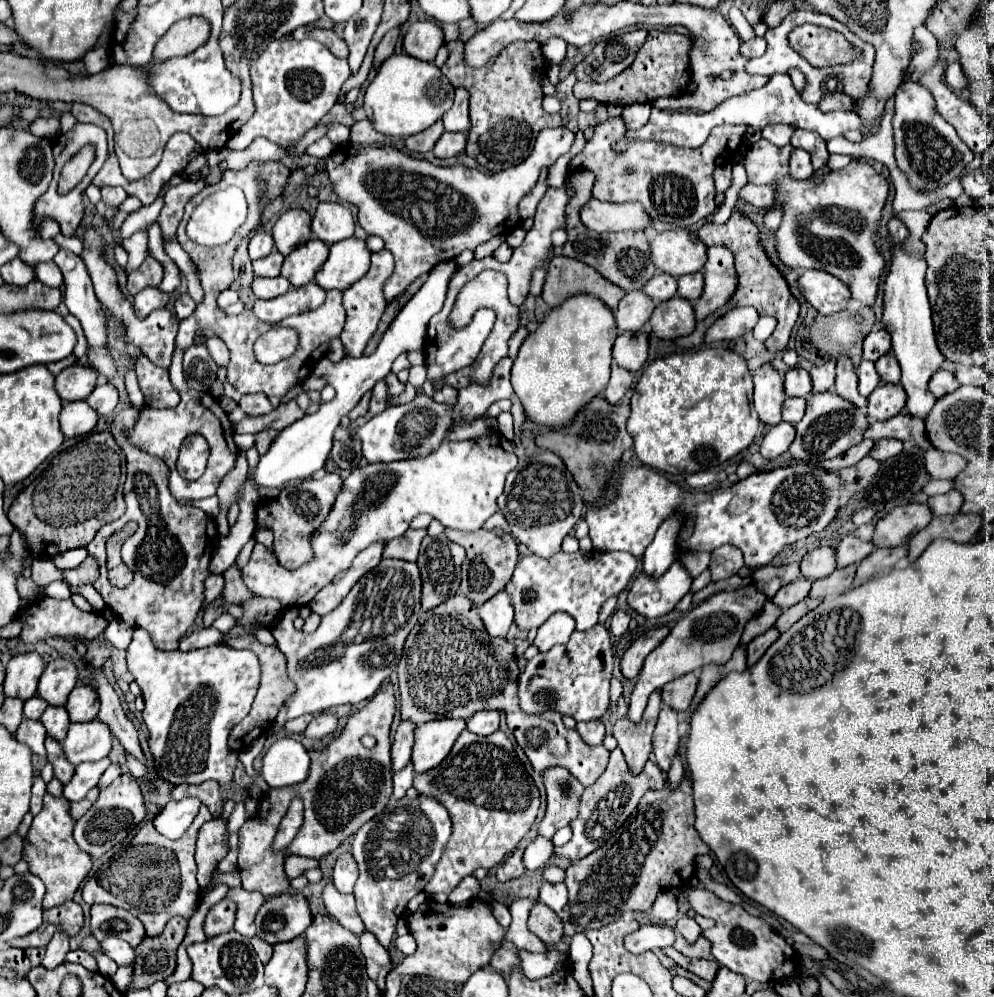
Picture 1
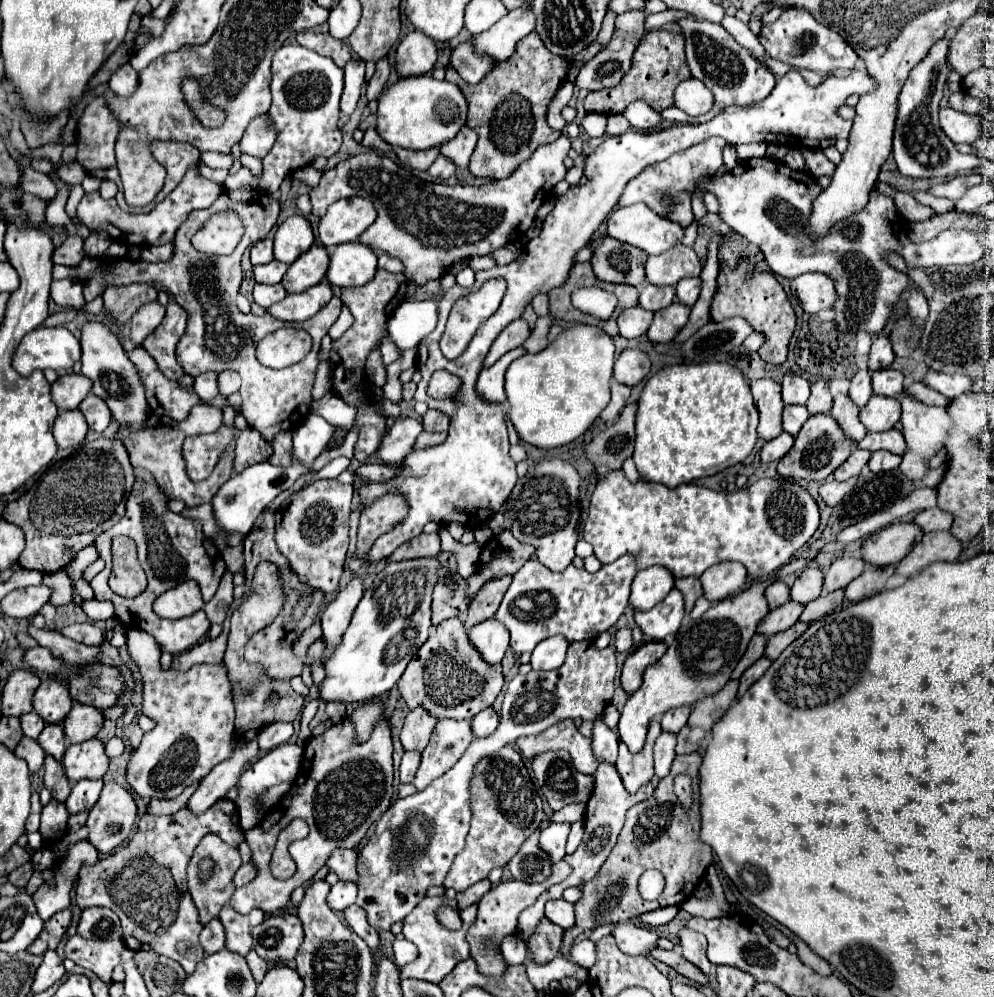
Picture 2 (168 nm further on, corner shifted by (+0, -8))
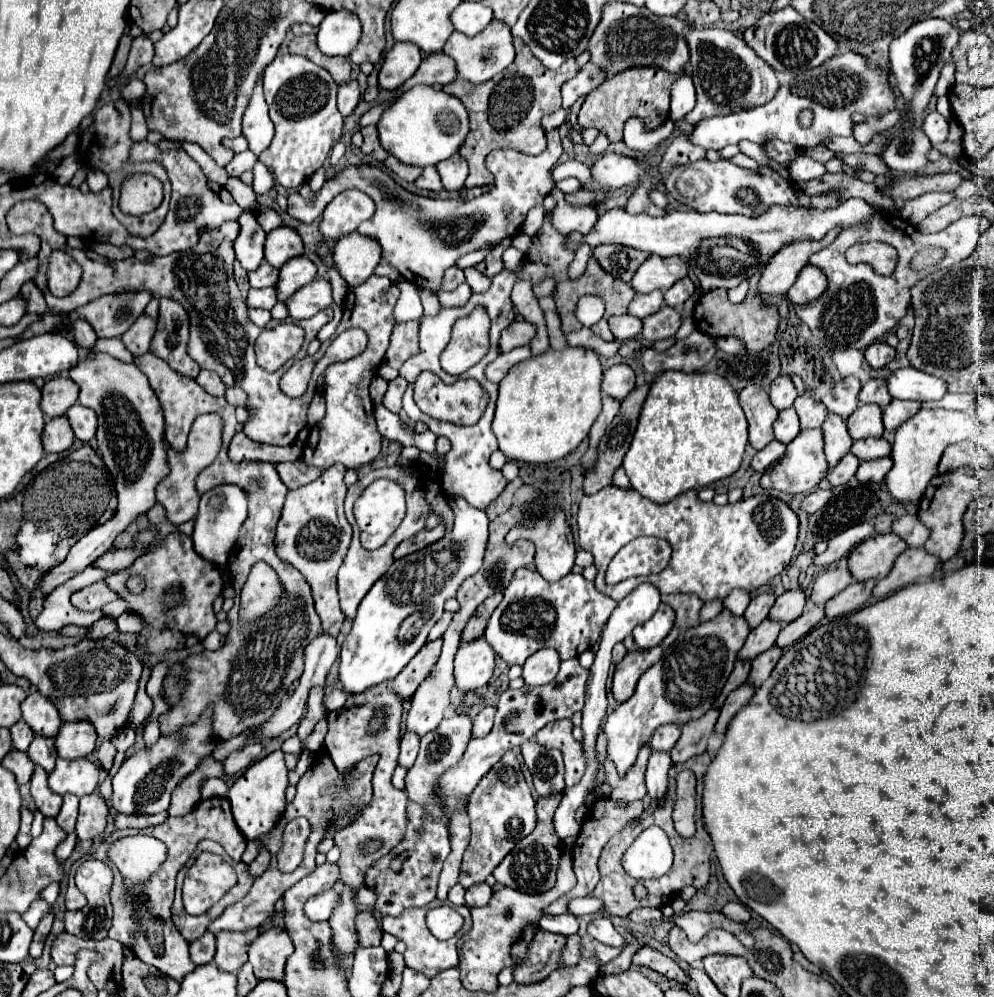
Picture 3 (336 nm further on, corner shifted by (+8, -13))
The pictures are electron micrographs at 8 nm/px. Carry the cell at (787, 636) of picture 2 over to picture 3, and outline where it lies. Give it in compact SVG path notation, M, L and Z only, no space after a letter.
M772 647L768 651L764 651L760 657L756 657L756 661L752 661L752 671L748 677L748 683L754 685L756 689L770 677L774 665L778 663L778 659L782 657L782 649L780 647Z

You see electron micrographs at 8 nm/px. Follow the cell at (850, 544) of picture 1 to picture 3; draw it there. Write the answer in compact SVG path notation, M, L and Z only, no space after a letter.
M832 567L822 571L812 587L810 593L810 601L816 605L824 605L826 601L830 601L834 595L838 595L844 587L848 587L852 583L852 575L848 569L844 567Z

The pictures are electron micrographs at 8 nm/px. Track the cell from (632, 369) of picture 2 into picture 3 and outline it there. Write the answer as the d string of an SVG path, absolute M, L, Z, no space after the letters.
M618 363L604 373L602 391L610 397L616 397L618 401L624 401L628 393L634 389L634 379L634 371L626 363Z

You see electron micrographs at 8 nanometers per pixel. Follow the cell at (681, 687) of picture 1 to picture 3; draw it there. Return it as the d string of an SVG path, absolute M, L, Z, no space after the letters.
M664 725L664 727L656 729L656 733L654 733L652 741L650 741L650 749L652 751L666 751L668 753L676 745L678 739L680 739L680 727Z

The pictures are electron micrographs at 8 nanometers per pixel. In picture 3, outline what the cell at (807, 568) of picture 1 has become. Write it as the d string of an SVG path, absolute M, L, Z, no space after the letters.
M786 591L776 599L768 619L786 625L796 617L800 617L800 613L804 611L804 605L806 605L806 595L802 591Z

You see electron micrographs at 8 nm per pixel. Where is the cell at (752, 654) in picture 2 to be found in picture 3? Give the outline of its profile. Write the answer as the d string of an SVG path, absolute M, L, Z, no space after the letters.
M736 661L734 671L732 671L732 675L728 677L728 681L726 681L726 685L724 685L724 689L722 689L722 693L720 693L718 701L716 701L716 709L722 707L724 699L730 695L730 691L734 691L734 689L738 689L740 685L746 683L748 673L750 673L750 661Z

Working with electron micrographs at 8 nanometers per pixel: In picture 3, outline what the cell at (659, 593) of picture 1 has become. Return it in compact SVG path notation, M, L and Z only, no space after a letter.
M662 603L658 607L658 611L642 625L638 625L634 629L634 641L638 645L638 649L652 649L656 645L662 643L662 639L670 633L674 625L674 611L670 605Z

